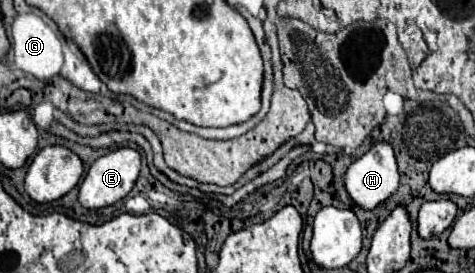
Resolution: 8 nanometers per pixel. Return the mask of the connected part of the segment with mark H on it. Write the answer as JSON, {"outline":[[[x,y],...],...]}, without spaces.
{"outline":[[[384,142],[372,144],[362,158],[350,164],[344,176],[350,198],[362,210],[372,210],[384,204],[398,190],[398,180],[400,174],[392,146]]]}

